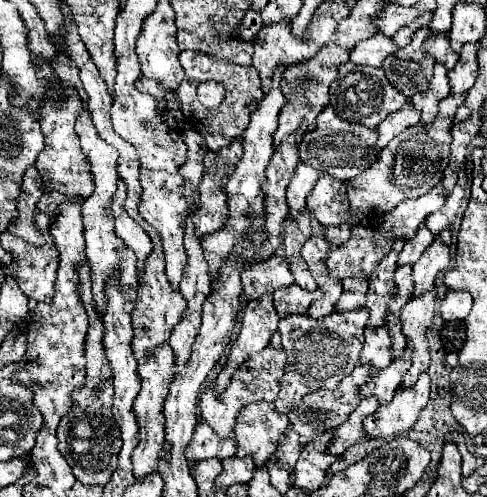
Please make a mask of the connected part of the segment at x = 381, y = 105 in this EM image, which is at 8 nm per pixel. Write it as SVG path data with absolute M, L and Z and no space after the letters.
M345 62L339 66L337 78L329 86L329 102L335 104L339 116L351 120L353 124L377 128L391 112L399 110L407 102L407 98L389 84L383 68L357 66L353 62Z

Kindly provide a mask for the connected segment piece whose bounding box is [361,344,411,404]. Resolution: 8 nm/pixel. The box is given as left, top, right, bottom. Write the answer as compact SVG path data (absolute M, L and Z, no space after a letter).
M407 344L405 354L403 354L401 358L395 358L387 368L379 370L367 384L363 384L361 396L363 396L363 398L375 396L375 398L379 400L379 404L387 404L387 400L391 400L393 392L397 390L403 374L405 374L405 372L409 370L409 366L411 366L409 354L411 354L411 344Z

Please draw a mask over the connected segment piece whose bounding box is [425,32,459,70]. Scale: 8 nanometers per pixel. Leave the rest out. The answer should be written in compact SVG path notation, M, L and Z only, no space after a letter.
M431 32L431 36L425 40L425 48L431 52L431 56L433 56L437 62L445 64L447 70L451 70L451 68L455 66L457 58L459 58L459 52L455 52L455 50L451 48L451 44L449 44L447 32L445 32L445 34L433 34L433 32Z

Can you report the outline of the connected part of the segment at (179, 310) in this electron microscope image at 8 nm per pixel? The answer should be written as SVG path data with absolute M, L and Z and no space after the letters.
M147 228L151 240L153 240L153 252L147 258L147 268L143 274L143 286L137 288L137 304L131 312L133 318L133 354L139 362L137 374L141 378L141 392L135 398L133 412L137 416L139 424L139 446L133 452L133 474L137 480L143 480L145 476L157 472L157 458L159 448L163 446L163 400L167 396L167 388L173 380L171 368L173 368L173 352L169 346L169 336L175 324L183 316L185 300L179 292L175 292L165 276L165 258L159 236L155 236L153 228Z

